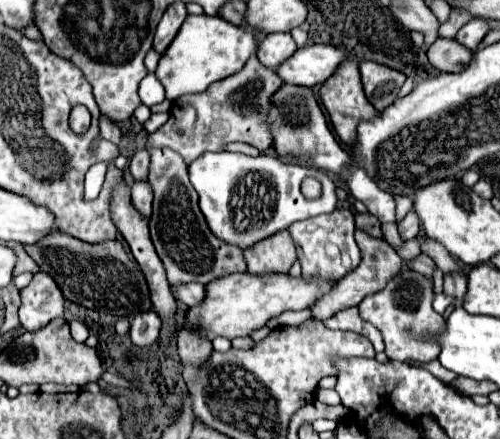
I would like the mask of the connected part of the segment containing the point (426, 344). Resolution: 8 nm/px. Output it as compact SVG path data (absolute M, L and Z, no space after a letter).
M404 267L396 277L392 277L386 283L384 289L364 297L358 307L362 319L378 327L378 331L382 333L388 359L424 363L440 355L440 347L432 337L444 331L442 327L446 327L444 317L432 309L432 301L434 301L432 279Z

